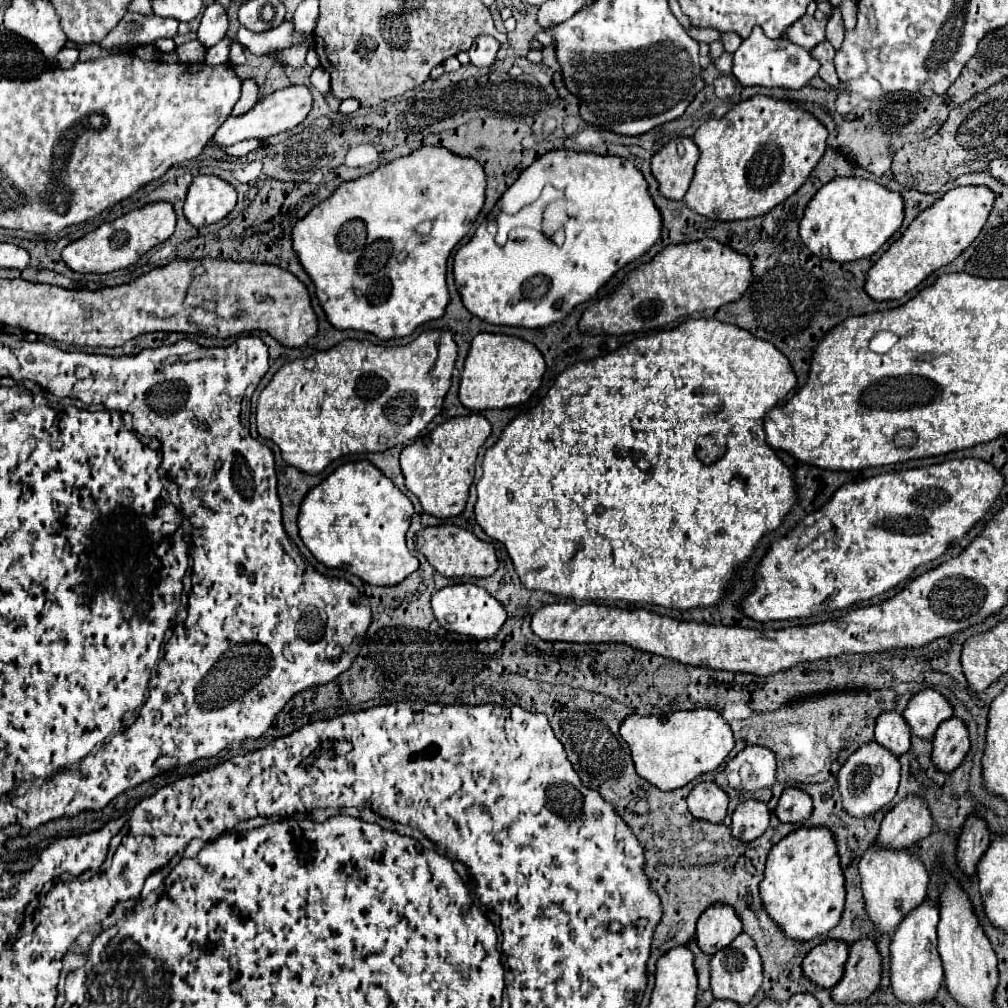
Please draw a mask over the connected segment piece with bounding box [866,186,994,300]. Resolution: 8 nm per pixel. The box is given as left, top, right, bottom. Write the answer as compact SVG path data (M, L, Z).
M958 186L924 210L866 274L866 290L876 300L898 300L914 290L934 270L958 258L980 234L994 206L994 192L988 186Z

